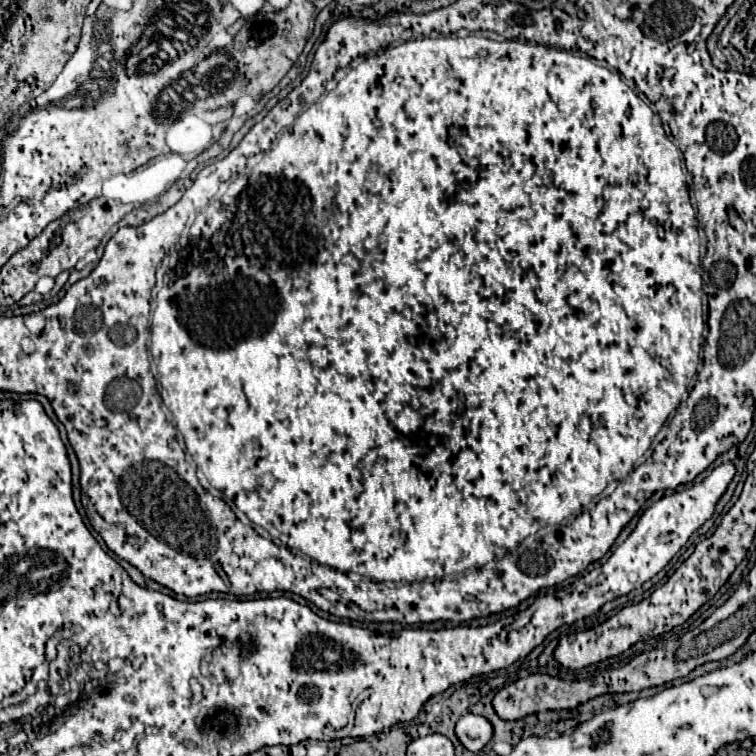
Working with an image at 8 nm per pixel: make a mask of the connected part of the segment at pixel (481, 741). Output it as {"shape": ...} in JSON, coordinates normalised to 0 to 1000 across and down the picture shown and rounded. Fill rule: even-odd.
{"shape":[[[615,944],[612,950],[607,950],[604,960],[602,960],[602,971],[607,976],[607,981],[623,992],[623,995],[634,995],[652,974],[652,960],[644,950],[631,947],[631,944]]]}

